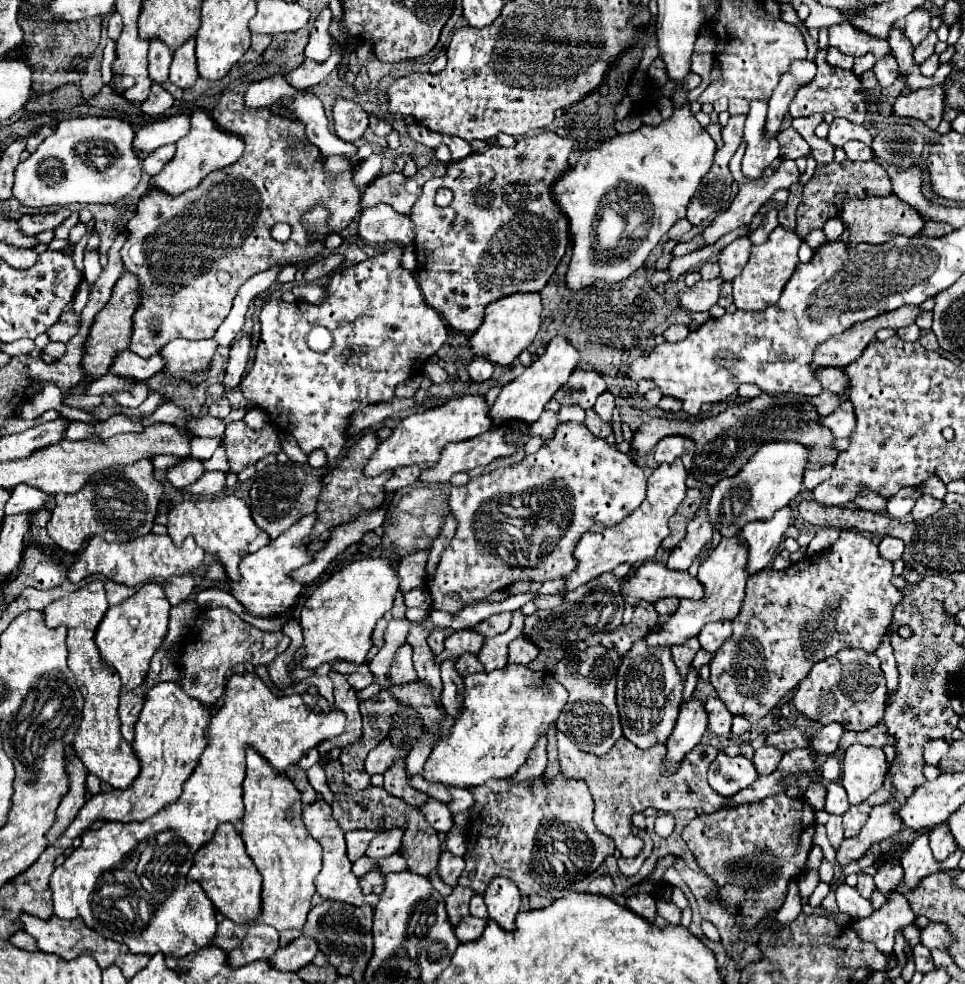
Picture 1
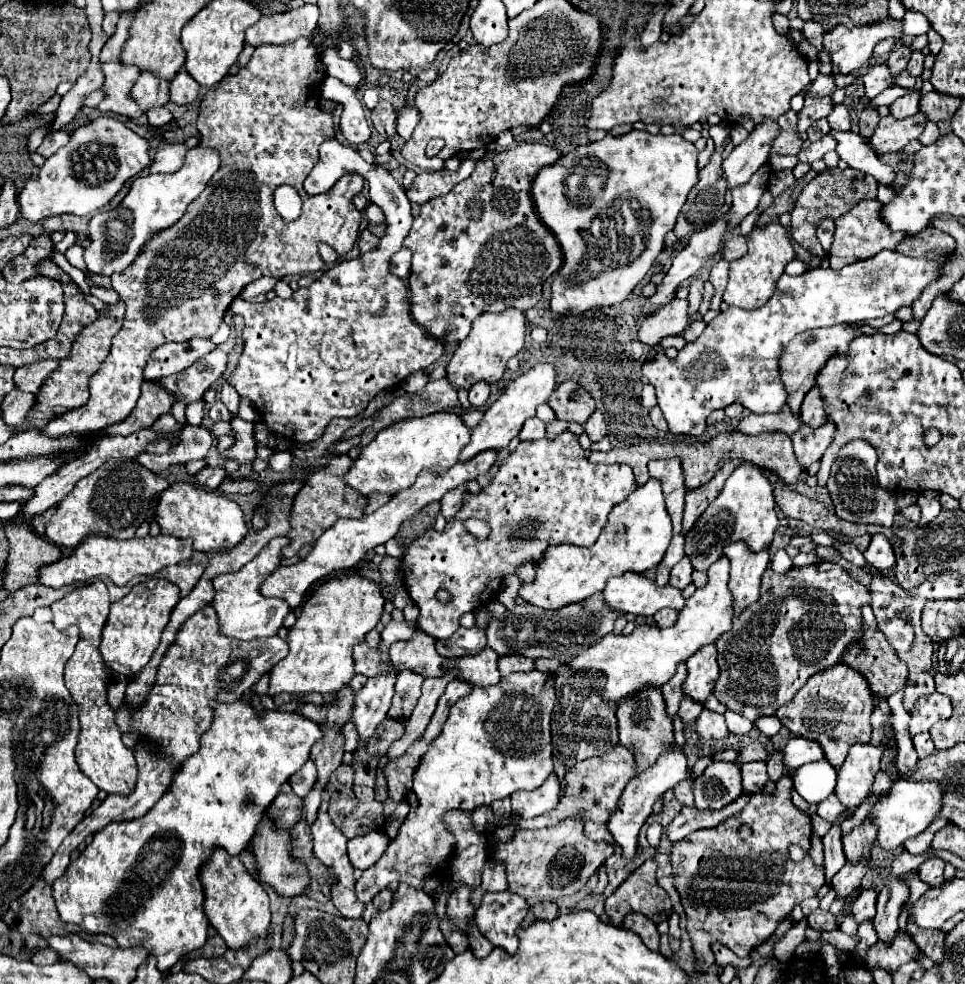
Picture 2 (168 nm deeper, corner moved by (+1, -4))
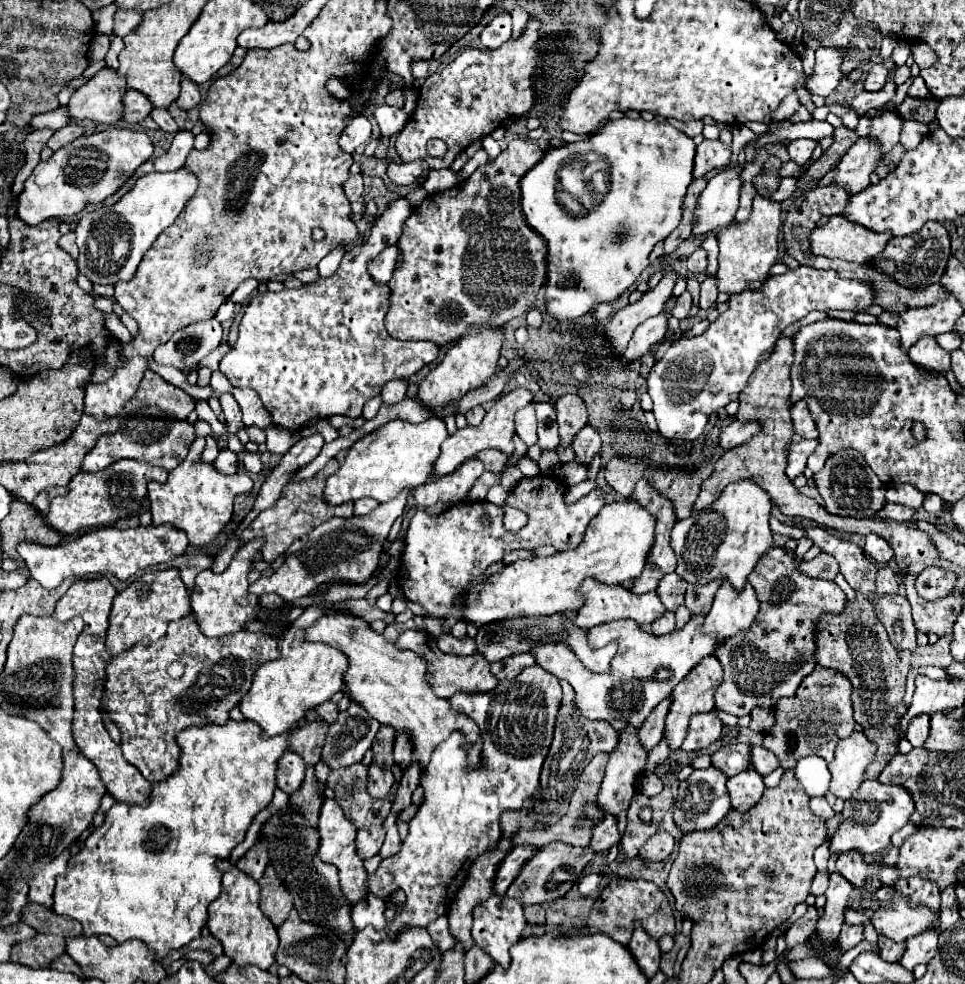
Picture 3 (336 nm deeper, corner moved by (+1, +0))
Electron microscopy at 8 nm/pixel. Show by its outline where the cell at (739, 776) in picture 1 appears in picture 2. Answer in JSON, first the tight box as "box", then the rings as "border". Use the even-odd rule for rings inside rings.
{"box":[695,761,743,809],"border":[[[715,761],[695,783],[697,809],[721,809],[743,793],[741,769],[735,763]]]}

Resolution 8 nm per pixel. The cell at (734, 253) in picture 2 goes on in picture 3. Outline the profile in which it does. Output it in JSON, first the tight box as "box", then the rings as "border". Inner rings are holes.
{"box":[687,249,707,273],"border":[[[697,249],[689,259],[687,259],[687,269],[691,273],[703,273],[707,267],[707,257],[705,257],[705,251],[703,249]]]}

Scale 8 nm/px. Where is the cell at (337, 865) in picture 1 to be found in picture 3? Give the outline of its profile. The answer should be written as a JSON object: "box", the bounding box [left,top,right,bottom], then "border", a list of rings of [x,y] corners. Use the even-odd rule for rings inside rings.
{"box":[317,799,367,903],"border":[[[325,799],[323,807],[321,807],[321,815],[319,815],[319,833],[321,833],[321,845],[319,845],[317,857],[319,857],[321,861],[331,863],[331,865],[335,865],[335,867],[339,869],[343,895],[345,895],[351,903],[361,901],[361,899],[363,899],[363,891],[365,891],[367,871],[365,871],[365,865],[363,865],[361,857],[357,857],[357,849],[355,849],[357,827],[343,815],[343,809],[337,805],[335,799]]]}

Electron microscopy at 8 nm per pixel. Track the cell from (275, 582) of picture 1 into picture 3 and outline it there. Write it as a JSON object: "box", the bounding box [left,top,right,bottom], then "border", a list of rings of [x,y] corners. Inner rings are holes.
{"box":[191,541,263,637],"border":[[[249,541],[233,555],[233,561],[223,573],[213,573],[207,569],[195,577],[195,587],[191,591],[191,611],[205,637],[223,637],[241,631],[243,623],[255,619],[259,611],[259,597],[249,593],[247,573],[251,571],[253,555],[259,553],[261,545],[263,541]]]}

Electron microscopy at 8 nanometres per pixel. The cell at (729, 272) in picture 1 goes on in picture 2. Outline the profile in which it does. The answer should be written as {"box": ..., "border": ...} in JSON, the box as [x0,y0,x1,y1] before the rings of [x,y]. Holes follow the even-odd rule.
{"box":[709,259,729,311],"border":[[[719,259],[717,263],[715,263],[715,267],[711,269],[711,277],[709,277],[709,281],[715,285],[715,297],[713,297],[713,301],[711,301],[711,307],[715,307],[713,311],[719,311],[719,305],[721,305],[721,295],[723,295],[723,291],[725,291],[725,285],[727,285],[727,279],[729,279],[729,261],[725,261],[725,259]]]}

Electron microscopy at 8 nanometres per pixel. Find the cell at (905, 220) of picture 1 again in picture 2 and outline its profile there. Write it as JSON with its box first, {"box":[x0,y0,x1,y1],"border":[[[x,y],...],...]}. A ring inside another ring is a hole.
{"box":[829,199,905,269],"border":[[[869,199],[859,201],[849,213],[835,219],[835,239],[829,251],[829,265],[833,269],[841,269],[845,265],[855,263],[857,259],[869,259],[877,255],[881,249],[895,249],[899,241],[905,239],[903,233],[893,233],[883,221],[881,221],[881,201]]]}

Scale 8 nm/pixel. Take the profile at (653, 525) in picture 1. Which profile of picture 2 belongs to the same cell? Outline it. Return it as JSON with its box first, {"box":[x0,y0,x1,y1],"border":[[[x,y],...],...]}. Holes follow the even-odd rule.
{"box":[519,479,671,609],"border":[[[649,479],[623,503],[619,503],[617,509],[609,513],[609,521],[601,531],[599,539],[595,541],[595,545],[577,547],[565,543],[549,547],[545,559],[537,567],[535,581],[531,585],[521,585],[519,597],[543,609],[559,609],[569,603],[583,601],[591,597],[595,591],[601,591],[609,577],[627,571],[643,573],[655,569],[661,563],[669,541],[671,541],[671,517],[665,509],[661,481]]]}

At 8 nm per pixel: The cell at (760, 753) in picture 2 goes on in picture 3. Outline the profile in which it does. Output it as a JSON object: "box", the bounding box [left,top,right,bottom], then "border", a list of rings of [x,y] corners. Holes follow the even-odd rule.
{"box":[711,743,751,777],"border":[[[743,743],[721,747],[719,751],[711,753],[711,765],[721,769],[727,777],[733,777],[749,769],[749,753],[751,753],[751,747]]]}

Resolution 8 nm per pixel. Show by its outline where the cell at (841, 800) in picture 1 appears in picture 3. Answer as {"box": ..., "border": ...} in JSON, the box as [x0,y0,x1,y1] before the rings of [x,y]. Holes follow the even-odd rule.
{"box":[809,873,829,895],"border":[[[817,873],[809,891],[811,895],[823,895],[827,891],[827,885],[829,885],[829,873]]]}

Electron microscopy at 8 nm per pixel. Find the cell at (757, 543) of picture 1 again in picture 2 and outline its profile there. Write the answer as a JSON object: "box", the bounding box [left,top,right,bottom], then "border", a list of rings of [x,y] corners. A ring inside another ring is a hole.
{"box":[723,543,769,613],"border":[[[729,543],[723,553],[731,559],[729,589],[733,593],[735,613],[741,613],[749,603],[759,599],[761,575],[769,567],[769,547],[753,553],[745,543]]]}

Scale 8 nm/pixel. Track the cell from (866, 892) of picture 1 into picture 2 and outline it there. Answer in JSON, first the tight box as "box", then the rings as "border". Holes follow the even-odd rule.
{"box":[851,889,877,923],"border":[[[863,889],[861,895],[857,895],[857,899],[853,899],[851,911],[853,911],[857,923],[863,923],[865,919],[875,917],[875,899],[877,899],[875,889]]]}

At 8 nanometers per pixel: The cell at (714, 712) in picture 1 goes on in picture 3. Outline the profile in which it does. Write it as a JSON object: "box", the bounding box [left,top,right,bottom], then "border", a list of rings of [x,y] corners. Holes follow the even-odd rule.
{"box":[681,711,723,751],"border":[[[715,711],[693,715],[691,721],[689,721],[687,737],[685,737],[681,749],[683,751],[705,749],[721,737],[721,729],[723,729],[723,723],[721,723],[721,719],[717,717]]]}

